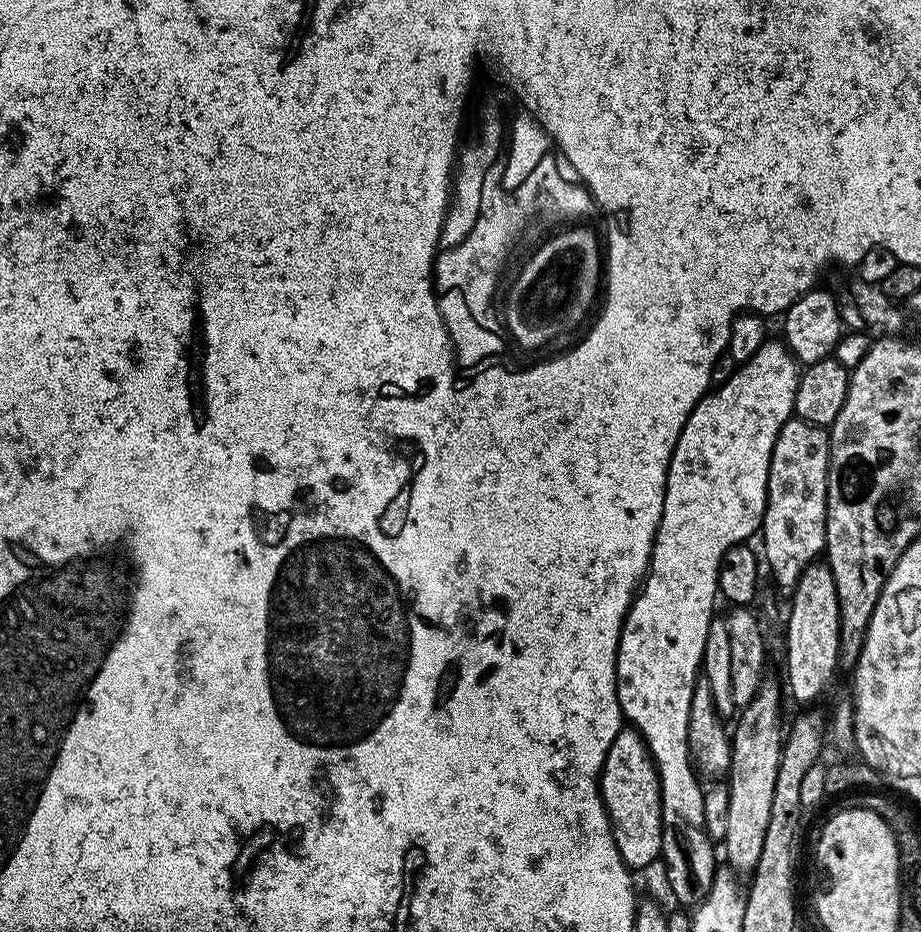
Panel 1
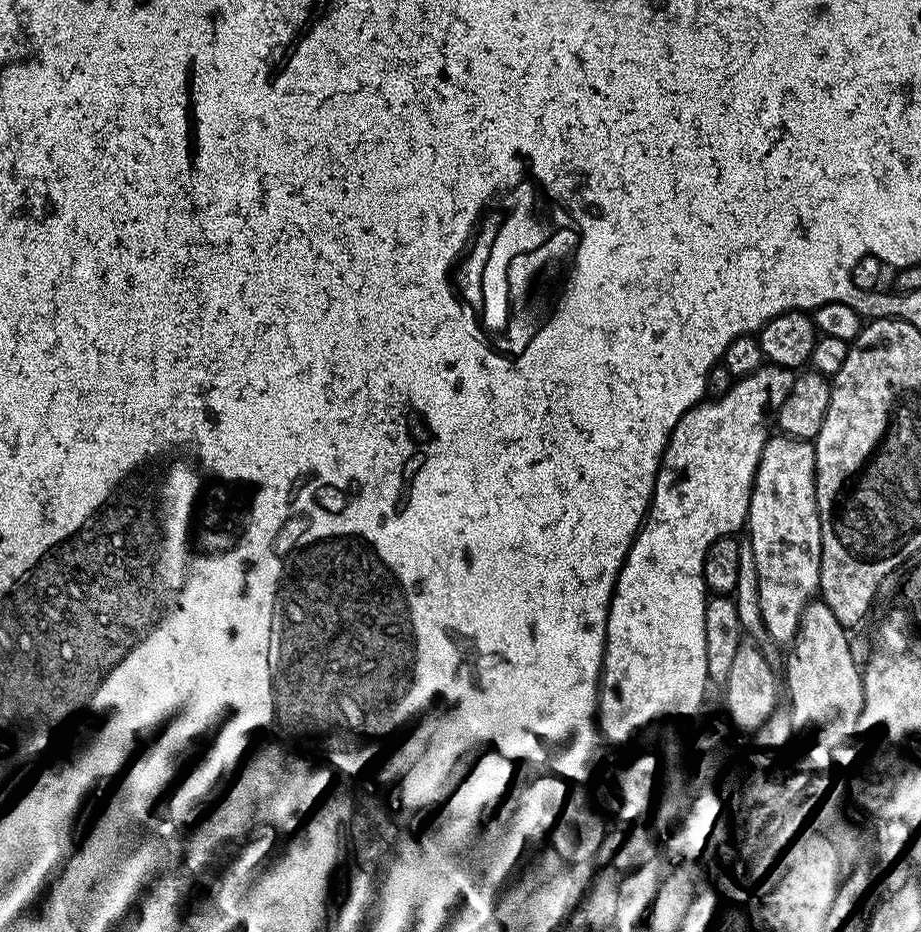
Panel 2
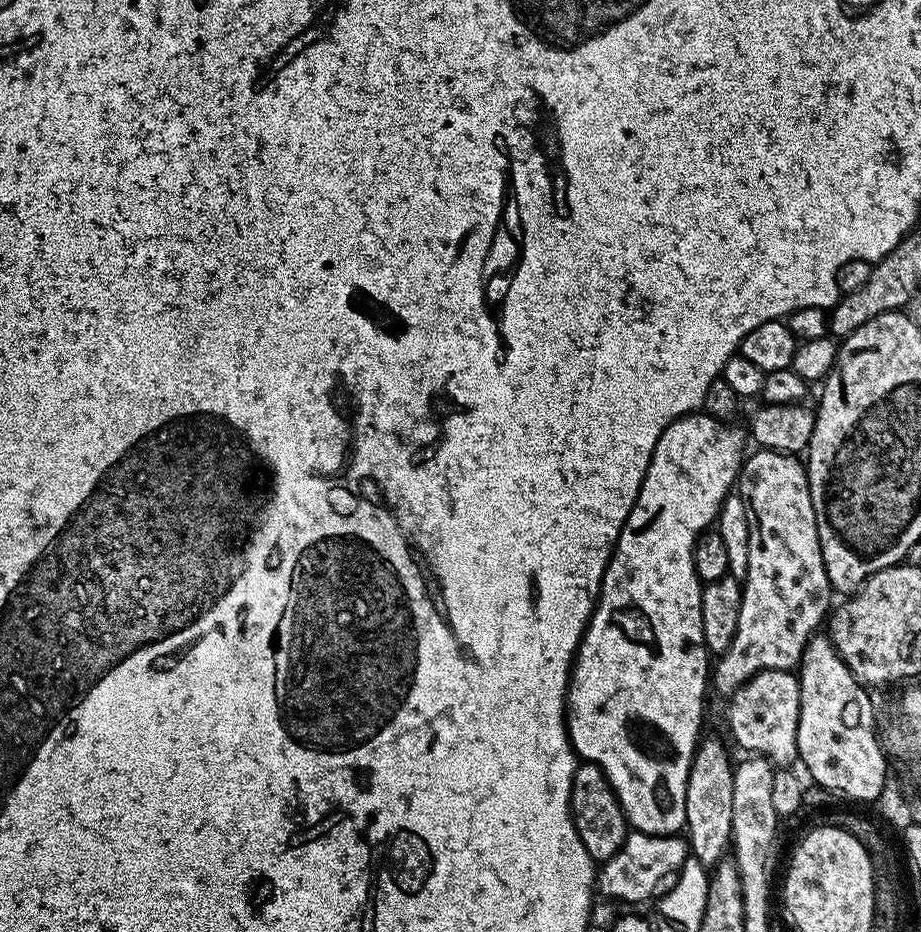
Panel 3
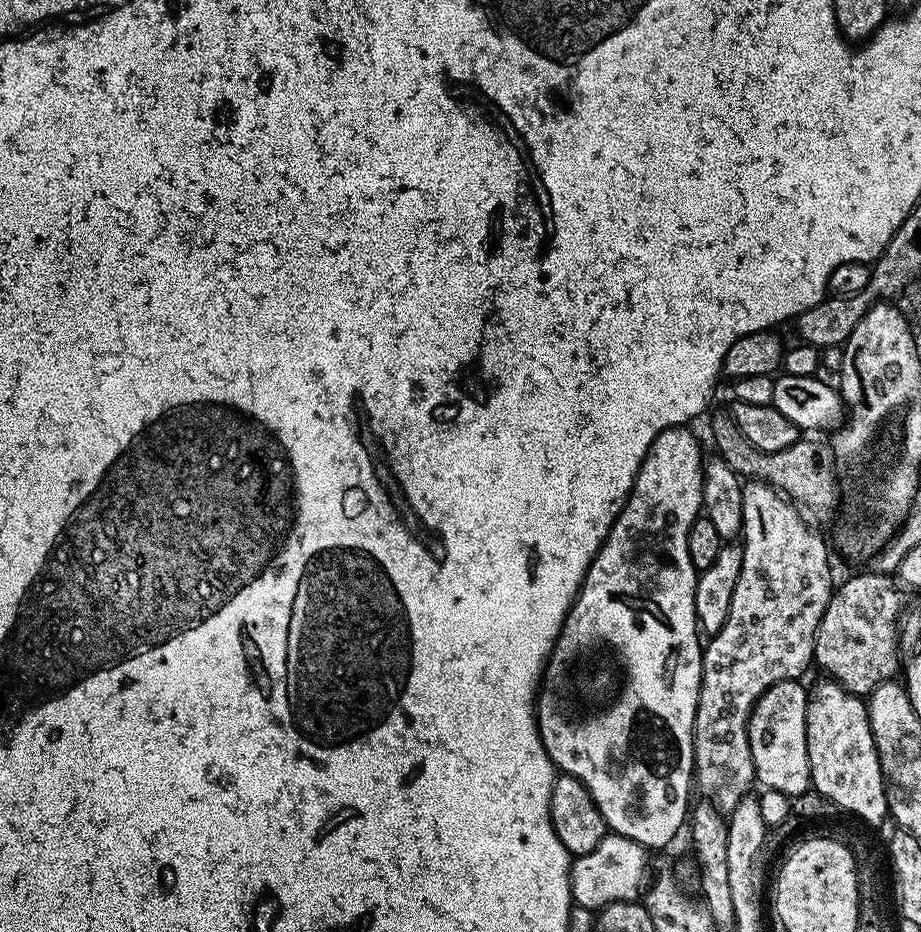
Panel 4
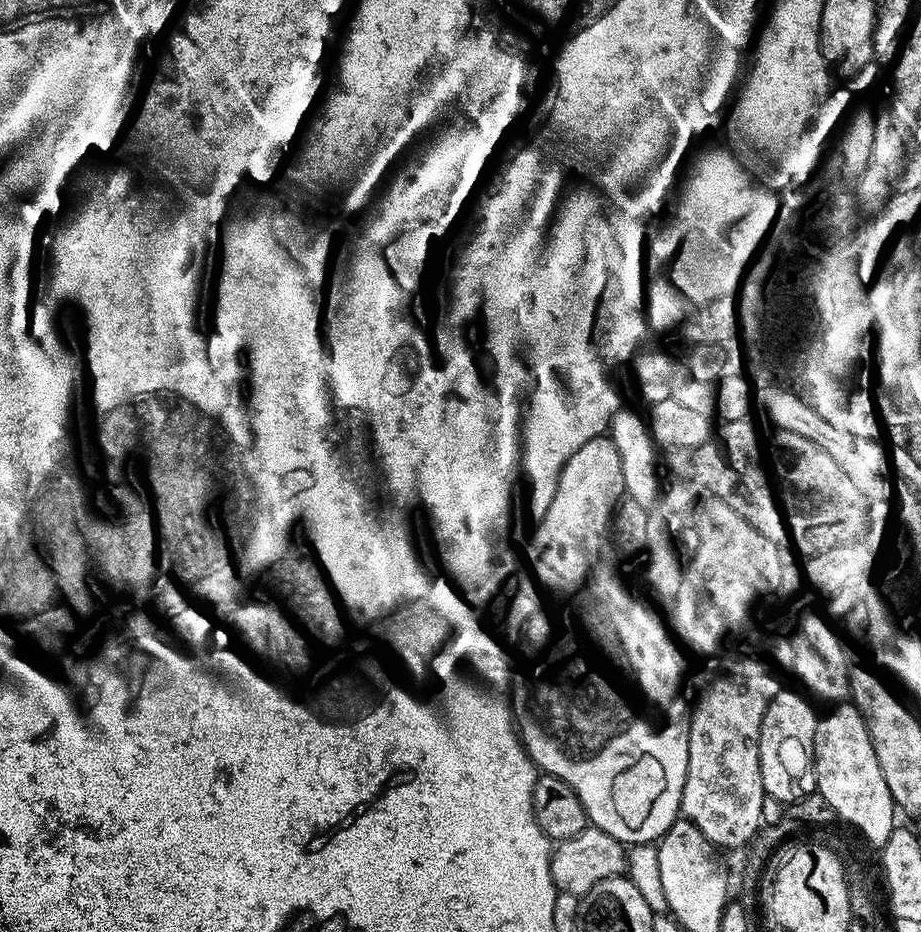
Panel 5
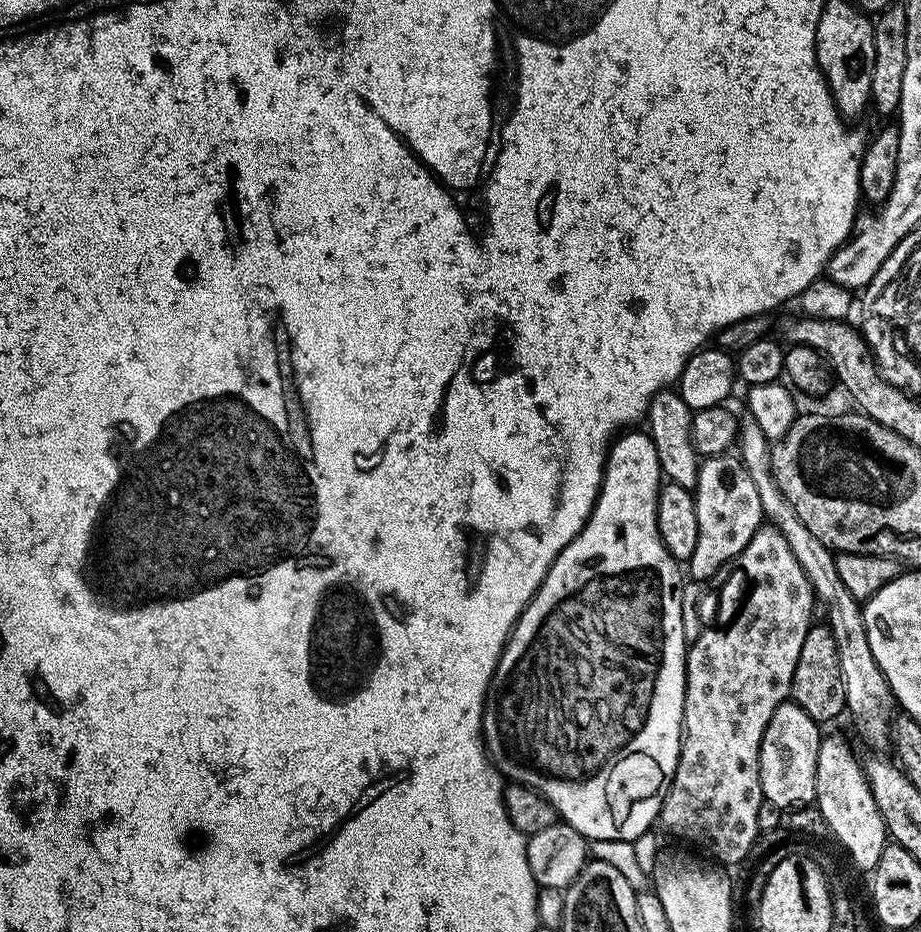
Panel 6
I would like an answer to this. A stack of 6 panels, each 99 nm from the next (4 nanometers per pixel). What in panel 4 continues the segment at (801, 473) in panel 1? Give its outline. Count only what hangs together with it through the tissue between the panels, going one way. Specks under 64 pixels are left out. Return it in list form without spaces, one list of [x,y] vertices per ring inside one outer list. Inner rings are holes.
[[[748,480],[743,485],[742,574],[738,574],[738,586],[734,586],[734,599],[730,601],[726,626],[722,626],[720,633],[711,637],[703,649],[704,673],[692,731],[695,787],[698,792],[700,788],[699,795],[709,800],[722,814],[734,811],[738,802],[753,791],[756,771],[750,754],[748,720],[758,698],[778,682],[800,680],[808,664],[810,668],[814,660],[812,651],[818,622],[822,622],[822,614],[834,591],[828,548],[823,538],[800,517],[799,511],[801,509],[793,501],[763,480]]]

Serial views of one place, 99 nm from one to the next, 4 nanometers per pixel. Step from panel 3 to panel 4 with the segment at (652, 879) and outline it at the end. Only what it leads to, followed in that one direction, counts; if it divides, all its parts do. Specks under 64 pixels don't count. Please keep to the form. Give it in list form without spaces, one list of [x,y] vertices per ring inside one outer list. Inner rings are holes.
[[[607,833],[594,850],[573,859],[570,874],[573,903],[594,912],[618,901],[637,901],[645,885],[644,878],[646,874],[648,876],[646,855],[648,852],[644,845],[624,835]]]

